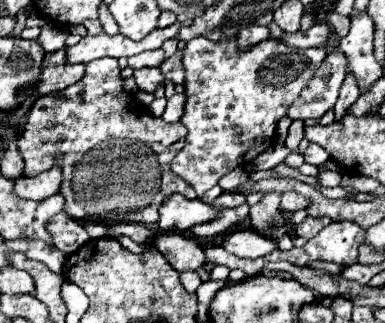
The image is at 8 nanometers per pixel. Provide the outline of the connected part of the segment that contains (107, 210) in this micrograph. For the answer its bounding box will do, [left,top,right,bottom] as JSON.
[18,58,198,224]

